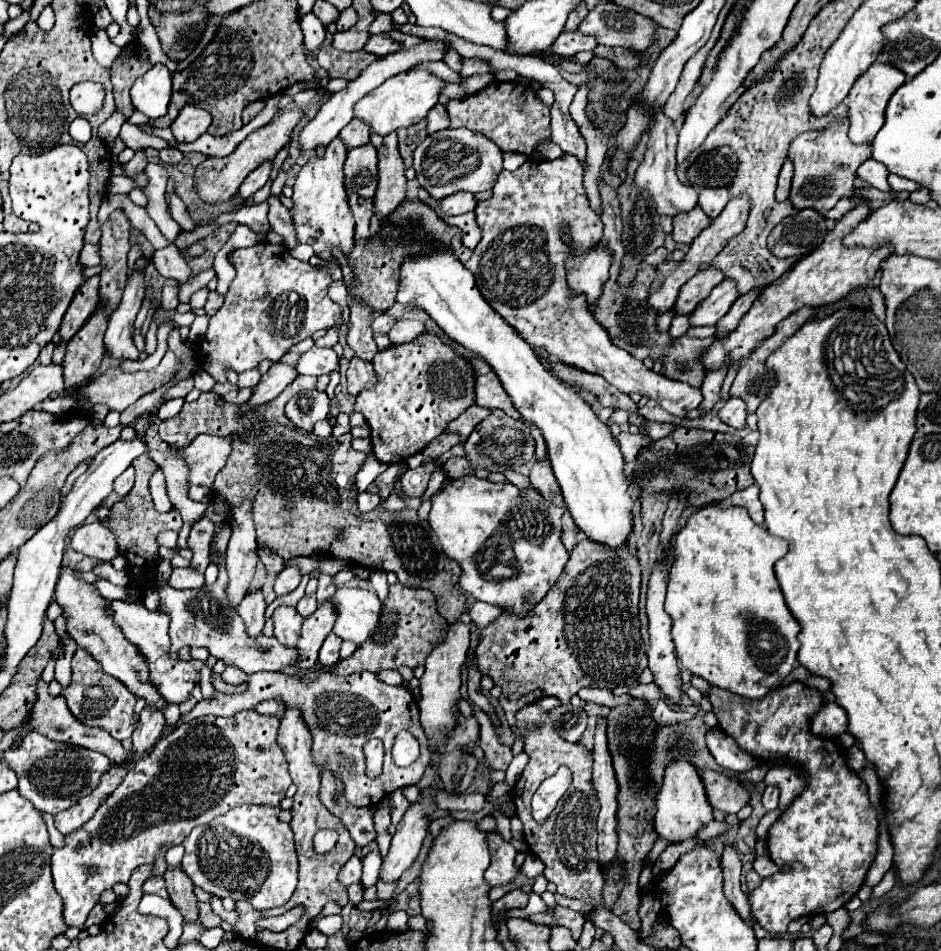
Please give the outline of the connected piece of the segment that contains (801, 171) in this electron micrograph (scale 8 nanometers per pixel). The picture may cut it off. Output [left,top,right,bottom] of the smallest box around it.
[788,120,870,214]

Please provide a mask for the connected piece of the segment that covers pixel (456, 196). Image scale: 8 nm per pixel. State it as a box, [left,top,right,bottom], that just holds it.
[440,192,476,216]

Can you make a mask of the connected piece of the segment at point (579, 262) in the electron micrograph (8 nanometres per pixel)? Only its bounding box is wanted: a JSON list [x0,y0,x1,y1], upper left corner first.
[568,246,612,304]

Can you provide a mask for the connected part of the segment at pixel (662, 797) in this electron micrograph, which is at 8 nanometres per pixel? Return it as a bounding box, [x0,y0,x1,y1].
[654,754,714,844]

